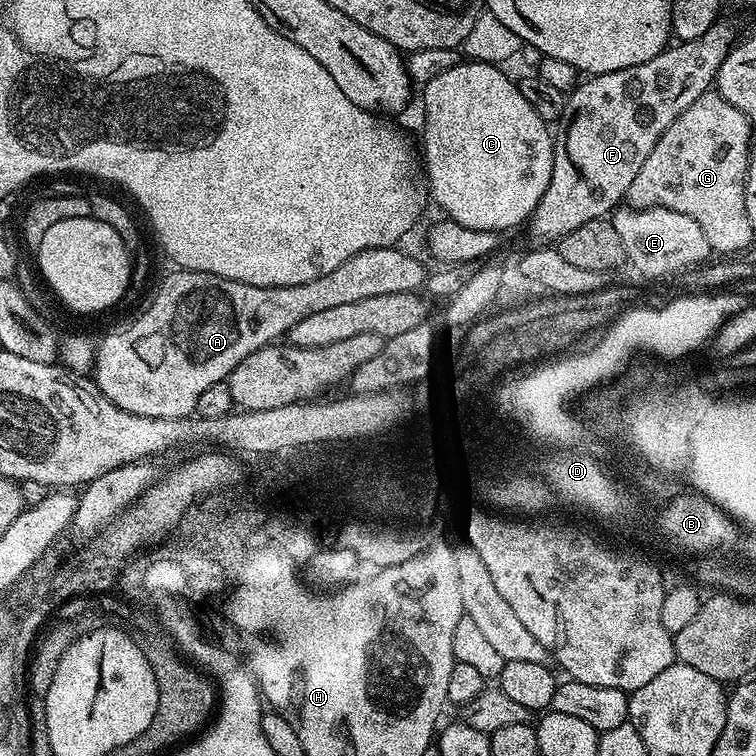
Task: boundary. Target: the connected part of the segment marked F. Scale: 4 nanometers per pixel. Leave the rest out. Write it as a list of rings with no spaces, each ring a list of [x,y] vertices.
[[[717,22],[701,37],[673,43],[650,58],[650,62],[642,62],[642,66],[626,66],[626,70],[588,76],[585,84],[584,81],[577,83],[566,100],[564,133],[558,136],[552,150],[550,186],[546,194],[542,194],[527,225],[533,249],[555,245],[566,234],[570,234],[570,230],[578,230],[578,226],[586,226],[586,222],[591,220],[605,219],[627,197],[630,182],[634,182],[638,170],[642,170],[642,162],[646,162],[650,150],[658,146],[658,138],[662,138],[670,122],[674,122],[674,118],[678,118],[686,106],[693,104],[703,92],[715,85],[718,70],[737,39],[738,32],[730,25]]]

